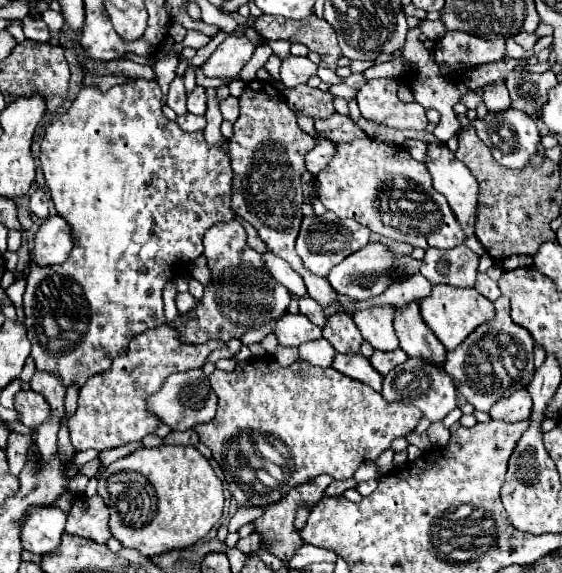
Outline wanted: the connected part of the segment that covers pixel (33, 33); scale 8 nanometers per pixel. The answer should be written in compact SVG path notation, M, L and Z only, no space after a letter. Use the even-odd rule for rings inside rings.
M24 17L22 23L24 23L24 35L28 39L42 41L42 43L50 39L50 31L48 31L46 23L40 17Z

